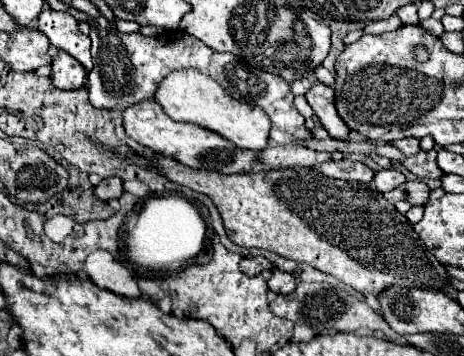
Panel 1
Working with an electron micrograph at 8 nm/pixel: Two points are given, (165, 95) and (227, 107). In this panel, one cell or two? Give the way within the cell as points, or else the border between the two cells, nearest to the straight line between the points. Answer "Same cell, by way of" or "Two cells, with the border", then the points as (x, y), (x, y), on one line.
Same cell, by way of (196, 101)

